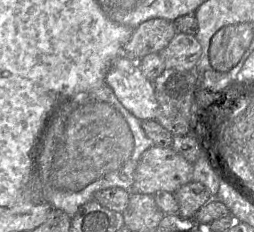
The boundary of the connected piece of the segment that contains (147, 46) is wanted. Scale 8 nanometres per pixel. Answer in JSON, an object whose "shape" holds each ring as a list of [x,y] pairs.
{"shape":[[[163,18],[149,19],[133,30],[122,55],[139,61],[148,54],[159,53],[170,43],[176,33],[173,22]]]}

